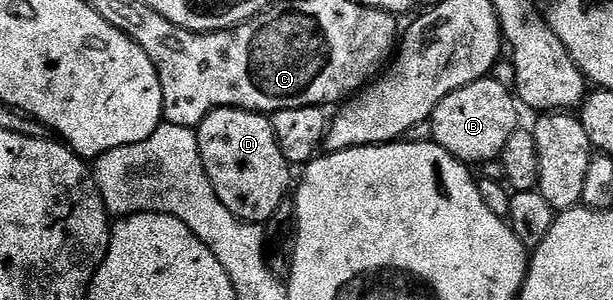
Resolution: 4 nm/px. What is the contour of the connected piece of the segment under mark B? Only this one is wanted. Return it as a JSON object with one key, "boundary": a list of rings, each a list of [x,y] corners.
{"boundary":[[[486,78],[463,86],[435,106],[431,117],[433,126],[432,143],[447,150],[456,160],[466,165],[484,165],[486,161],[500,157],[507,138],[519,127],[517,120],[518,101],[510,89],[504,88],[498,80]]]}

